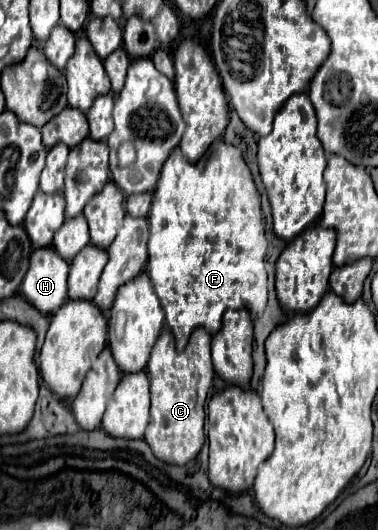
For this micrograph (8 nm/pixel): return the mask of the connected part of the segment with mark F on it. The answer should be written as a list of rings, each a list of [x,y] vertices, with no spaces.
[[[214,141],[198,165],[192,165],[180,153],[180,147],[176,147],[162,167],[158,185],[154,189],[148,221],[148,277],[164,309],[166,325],[174,335],[176,349],[184,349],[190,333],[198,327],[206,327],[210,335],[216,333],[228,307],[248,309],[252,319],[262,315],[268,301],[264,267],[268,245],[264,237],[260,191],[252,179],[248,165],[242,159],[242,153],[236,147],[224,141]]]

